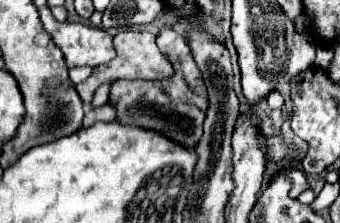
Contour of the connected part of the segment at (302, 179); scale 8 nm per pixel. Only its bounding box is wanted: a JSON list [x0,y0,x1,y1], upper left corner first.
[286,168,310,198]

